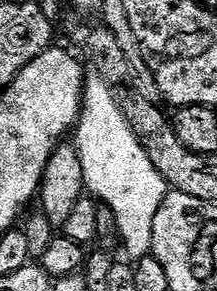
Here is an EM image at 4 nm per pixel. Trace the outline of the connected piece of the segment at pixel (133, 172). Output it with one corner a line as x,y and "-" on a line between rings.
99,72
86,74
83,108
79,110
79,124
73,130
73,144
81,159
86,192
111,209
117,219
122,252
127,252
132,262
148,256
153,239
153,219
157,219
157,211
168,195
169,186
161,171
153,167
149,155
145,155
145,147
141,147
129,123
125,123
125,115
121,115
121,107
117,107
109,83
105,83

